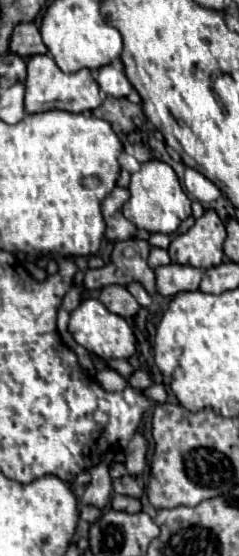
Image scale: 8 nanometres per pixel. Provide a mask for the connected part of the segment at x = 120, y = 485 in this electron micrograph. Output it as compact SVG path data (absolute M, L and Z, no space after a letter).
M131 474L113 480L113 490L117 494L127 494L127 496L133 496L133 498L141 498L141 494L143 494L143 488L137 484L137 480Z

